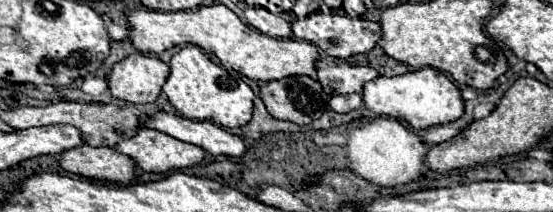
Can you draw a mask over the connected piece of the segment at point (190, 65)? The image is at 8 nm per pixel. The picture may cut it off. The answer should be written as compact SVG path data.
M189 44L177 50L169 66L171 74L163 84L163 92L181 116L193 120L209 120L223 128L239 128L251 122L253 90L241 78L233 78L223 66L211 62L199 46Z

